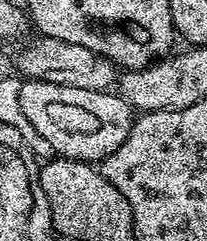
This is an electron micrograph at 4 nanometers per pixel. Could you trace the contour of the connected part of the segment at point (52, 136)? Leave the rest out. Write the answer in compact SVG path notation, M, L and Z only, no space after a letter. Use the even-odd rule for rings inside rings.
M22 80L19 107L31 127L51 143L54 154L90 163L112 155L127 139L135 120L133 106L116 92L83 91L83 87L63 87L46 81Z

